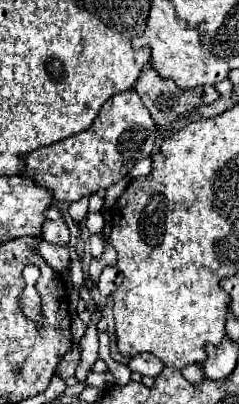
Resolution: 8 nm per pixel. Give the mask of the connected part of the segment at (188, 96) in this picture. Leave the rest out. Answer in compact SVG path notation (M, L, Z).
M151 64L143 66L143 72L135 84L145 108L151 112L157 126L171 124L183 112L209 100L205 90L181 90L173 80L159 78Z

